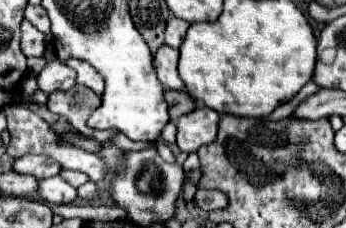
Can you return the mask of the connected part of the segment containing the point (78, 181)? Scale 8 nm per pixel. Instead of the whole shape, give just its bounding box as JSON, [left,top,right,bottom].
[60,169,90,187]

